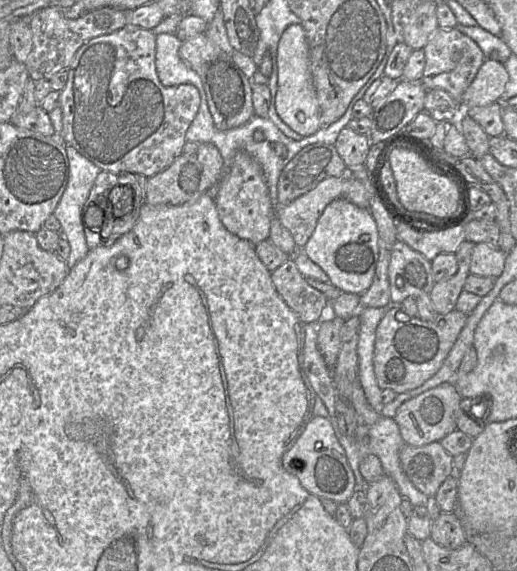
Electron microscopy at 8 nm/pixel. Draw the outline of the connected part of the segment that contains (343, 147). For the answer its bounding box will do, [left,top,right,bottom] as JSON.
[334,127,370,167]

